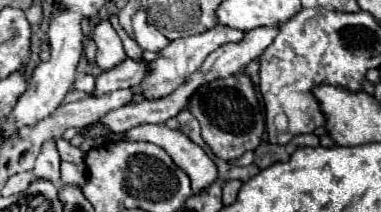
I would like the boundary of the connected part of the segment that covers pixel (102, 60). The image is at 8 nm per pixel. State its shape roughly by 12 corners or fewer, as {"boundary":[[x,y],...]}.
{"boundary":[[102,19],[92,29],[102,71],[124,61],[122,39]]}

